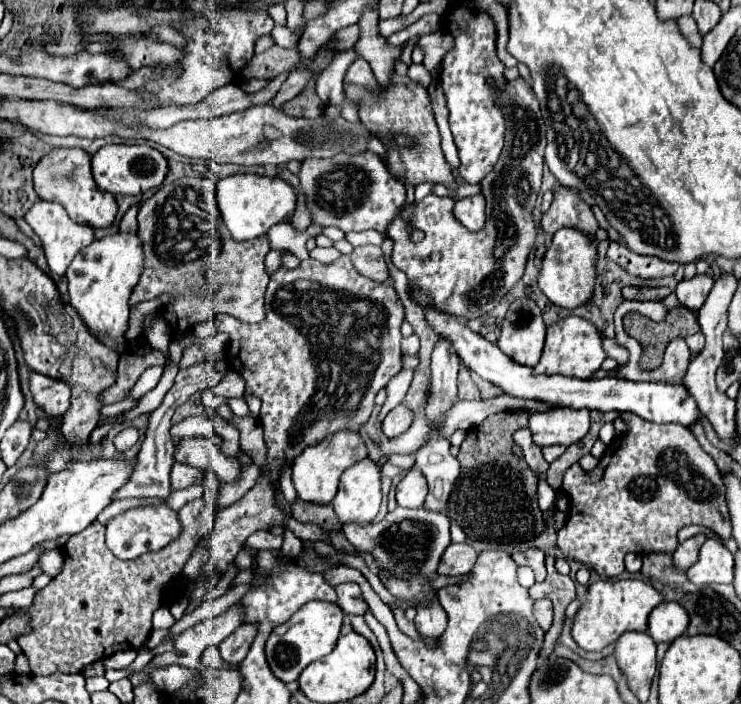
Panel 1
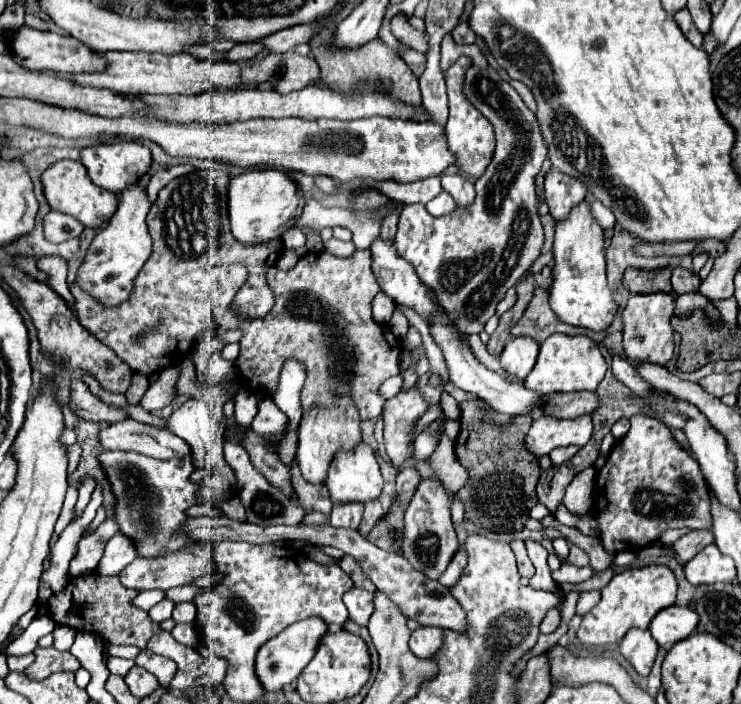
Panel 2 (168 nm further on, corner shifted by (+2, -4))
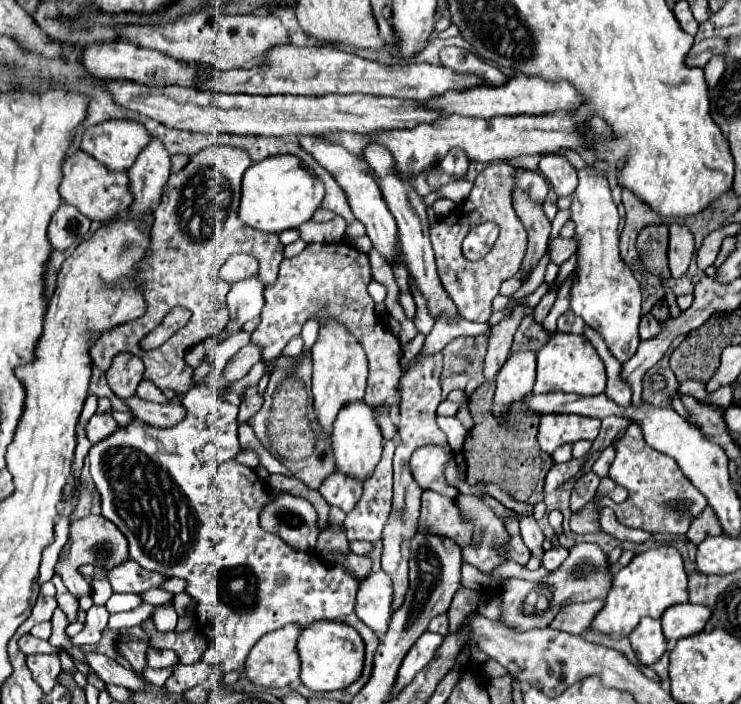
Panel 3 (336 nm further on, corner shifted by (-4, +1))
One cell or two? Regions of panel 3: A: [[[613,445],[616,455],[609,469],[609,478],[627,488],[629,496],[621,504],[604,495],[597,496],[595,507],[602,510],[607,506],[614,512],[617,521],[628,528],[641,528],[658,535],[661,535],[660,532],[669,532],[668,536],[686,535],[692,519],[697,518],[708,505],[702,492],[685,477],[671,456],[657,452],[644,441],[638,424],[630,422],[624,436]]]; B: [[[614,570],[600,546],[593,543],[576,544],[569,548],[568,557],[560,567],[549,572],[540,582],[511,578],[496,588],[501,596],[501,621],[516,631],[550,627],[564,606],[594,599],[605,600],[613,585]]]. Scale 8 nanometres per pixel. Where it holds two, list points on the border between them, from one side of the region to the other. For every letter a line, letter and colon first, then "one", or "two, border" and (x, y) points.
A: one
B: one

